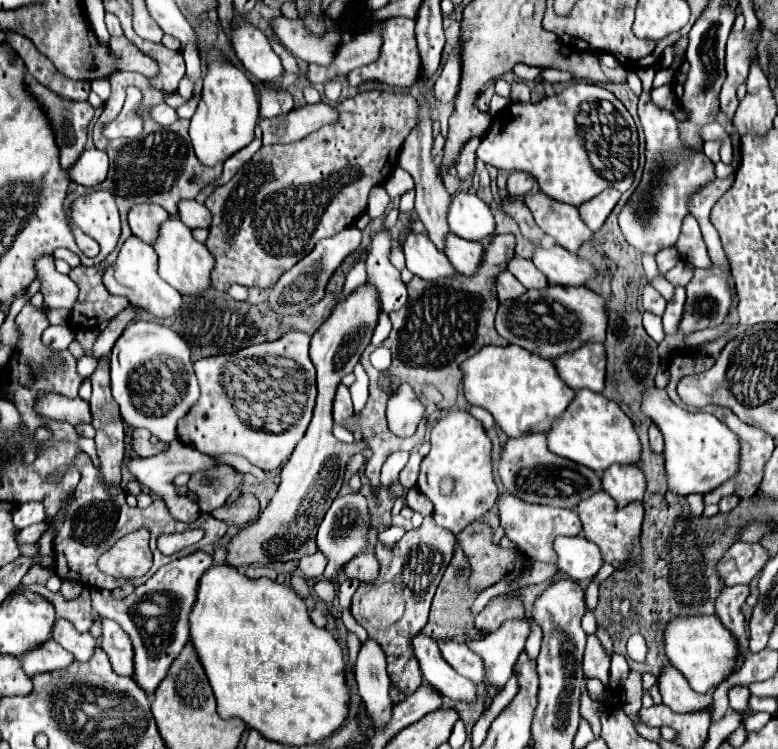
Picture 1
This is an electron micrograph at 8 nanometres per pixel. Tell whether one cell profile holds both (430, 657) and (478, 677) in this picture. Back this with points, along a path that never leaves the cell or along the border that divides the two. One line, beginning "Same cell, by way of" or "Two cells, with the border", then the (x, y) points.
Two cells, with the border (437, 640), (442, 657), (460, 675), (467, 677), (475, 684)

